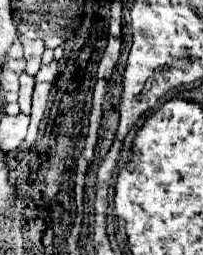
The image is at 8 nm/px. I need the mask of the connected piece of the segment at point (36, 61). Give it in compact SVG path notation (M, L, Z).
M20 36L22 44L24 44L24 60L26 60L26 72L30 76L34 76L40 68L40 58L44 52L44 42L42 40L30 40L26 36Z

